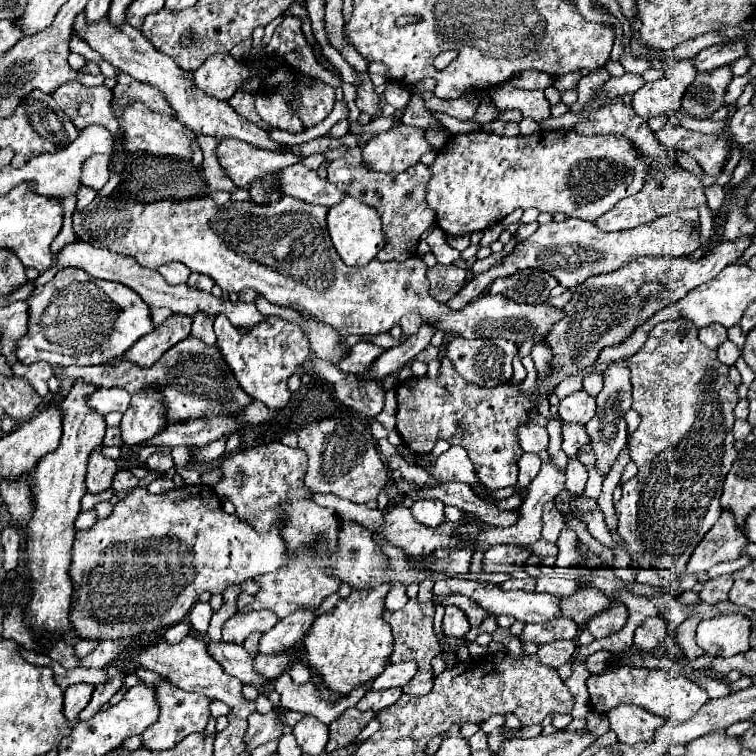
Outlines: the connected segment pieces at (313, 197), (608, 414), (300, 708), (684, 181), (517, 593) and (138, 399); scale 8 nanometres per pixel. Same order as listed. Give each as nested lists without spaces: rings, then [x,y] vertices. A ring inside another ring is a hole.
[[[293,164],[283,170],[275,172],[279,176],[279,186],[285,196],[299,198],[303,202],[311,204],[321,204],[321,206],[335,206],[345,198],[345,192],[337,190],[333,182],[327,178],[319,178],[315,170],[303,166],[303,164]]]
[[[621,360],[607,370],[605,386],[603,386],[601,394],[597,396],[597,412],[595,412],[593,420],[587,424],[587,434],[591,438],[593,452],[597,456],[595,468],[603,478],[607,478],[615,460],[619,458],[619,452],[627,446],[627,424],[623,418],[627,410],[631,410],[631,382],[629,382],[629,370],[627,370],[625,362]]]
[[[283,672],[279,678],[275,678],[275,690],[281,694],[281,708],[283,710],[297,710],[297,712],[301,712],[301,714],[309,714],[309,716],[315,716],[319,722],[323,722],[323,724],[331,724],[333,720],[337,720],[341,714],[343,714],[343,710],[345,708],[349,708],[349,706],[355,706],[363,696],[365,696],[365,692],[371,688],[371,684],[369,686],[365,686],[365,688],[359,688],[359,690],[353,690],[347,698],[339,698],[337,702],[329,702],[327,698],[323,698],[321,696],[321,692],[317,690],[317,686],[313,686],[311,682],[307,682],[307,684],[303,684],[303,686],[299,686],[299,684],[295,684],[293,680],[291,680],[291,676],[287,674],[287,672]]]
[[[681,170],[681,172],[653,172],[653,174],[649,174],[649,178],[647,178],[647,182],[645,182],[645,186],[639,194],[617,202],[617,206],[613,210],[609,210],[607,214],[603,214],[601,218],[595,220],[595,226],[603,232],[635,228],[635,226],[641,226],[645,222],[653,222],[659,216],[673,214],[679,208],[699,208],[705,202],[707,202],[707,198],[703,194],[703,184],[699,182],[699,178],[695,178],[687,170]]]
[[[445,578],[445,580],[437,580],[435,588],[433,588],[435,596],[449,596],[449,594],[461,594],[471,598],[473,602],[477,602],[483,610],[487,610],[493,616],[515,616],[521,622],[547,622],[549,618],[559,616],[559,598],[551,596],[551,594],[537,594],[537,592],[523,592],[523,590],[511,590],[505,592],[495,584],[487,584],[487,582],[477,582],[477,580],[459,580],[459,578]]]
[[[141,390],[133,394],[129,410],[123,414],[119,424],[121,440],[125,446],[141,444],[153,438],[165,424],[165,406],[157,390]]]

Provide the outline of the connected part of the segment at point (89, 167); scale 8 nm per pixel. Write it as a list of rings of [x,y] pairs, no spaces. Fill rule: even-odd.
[[[95,154],[85,162],[81,182],[93,190],[101,190],[109,180],[109,158]]]

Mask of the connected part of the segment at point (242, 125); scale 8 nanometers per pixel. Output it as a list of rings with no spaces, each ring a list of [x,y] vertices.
[[[81,12],[81,14],[77,14],[73,28],[75,28],[77,38],[87,42],[93,50],[97,50],[103,60],[107,60],[121,72],[131,74],[135,80],[159,88],[167,96],[169,104],[173,106],[177,120],[183,126],[187,126],[189,130],[193,130],[197,134],[213,136],[213,138],[237,138],[241,142],[249,142],[263,150],[279,150],[279,146],[281,146],[279,142],[271,140],[263,128],[241,118],[227,102],[221,102],[207,94],[201,94],[193,84],[191,72],[179,70],[179,66],[173,60],[169,60],[159,50],[153,50],[151,42],[141,34],[141,30],[129,26],[128,22],[124,22],[121,26],[109,26],[109,18],[101,18],[101,22],[95,22],[93,26],[89,26],[85,22],[85,12]]]

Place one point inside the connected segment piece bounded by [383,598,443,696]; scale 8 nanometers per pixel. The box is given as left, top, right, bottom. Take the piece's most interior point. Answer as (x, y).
(412, 626)

